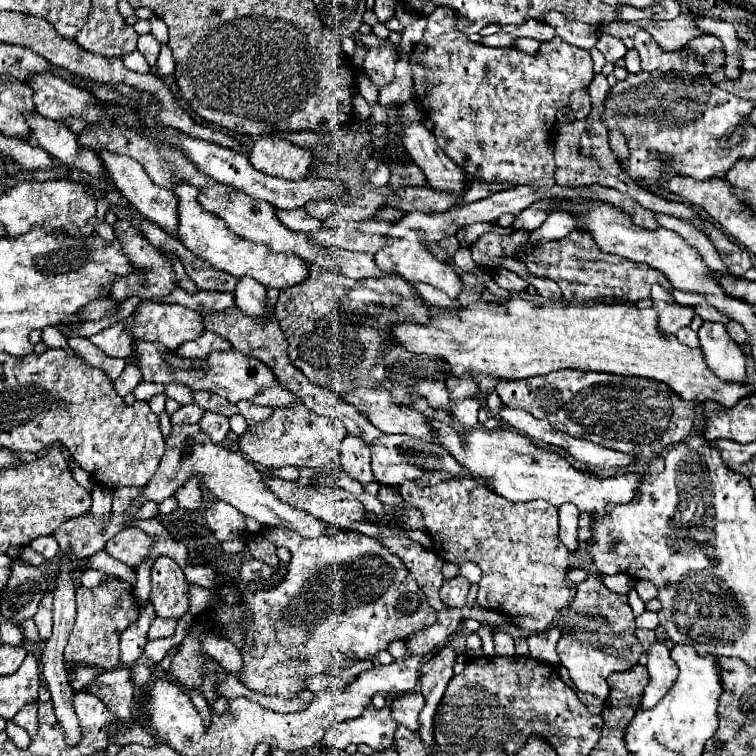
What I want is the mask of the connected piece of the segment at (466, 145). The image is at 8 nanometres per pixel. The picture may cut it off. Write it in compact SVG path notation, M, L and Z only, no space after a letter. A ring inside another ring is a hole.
M437 7L427 15L427 29L423 41L411 53L415 99L423 105L427 117L433 121L433 135L437 145L467 171L475 181L509 183L531 187L555 185L555 157L553 137L557 111L567 107L569 95L575 89L585 89L593 81L593 61L589 51L565 43L561 37L541 41L537 55L523 53L515 47L485 47L473 43L457 29L457 13L449 7Z

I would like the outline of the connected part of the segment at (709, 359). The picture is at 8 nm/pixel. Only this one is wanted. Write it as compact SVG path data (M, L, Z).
M705 321L699 329L701 351L707 367L727 383L745 385L747 371L745 371L745 355L739 345L729 337L725 325Z

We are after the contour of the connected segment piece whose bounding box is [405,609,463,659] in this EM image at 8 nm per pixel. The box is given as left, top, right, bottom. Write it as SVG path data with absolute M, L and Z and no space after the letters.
M447 609L447 611L439 611L437 613L437 621L413 635L409 635L405 639L405 647L407 653L411 657L419 657L423 659L427 653L431 653L437 645L445 645L449 641L449 637L457 631L459 623L463 621L463 613L455 611L455 609Z

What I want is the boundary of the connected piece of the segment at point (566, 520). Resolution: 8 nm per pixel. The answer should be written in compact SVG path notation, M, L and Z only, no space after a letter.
M565 503L559 507L559 541L569 551L575 551L579 547L579 543L577 543L577 521L579 521L579 509L575 505Z

